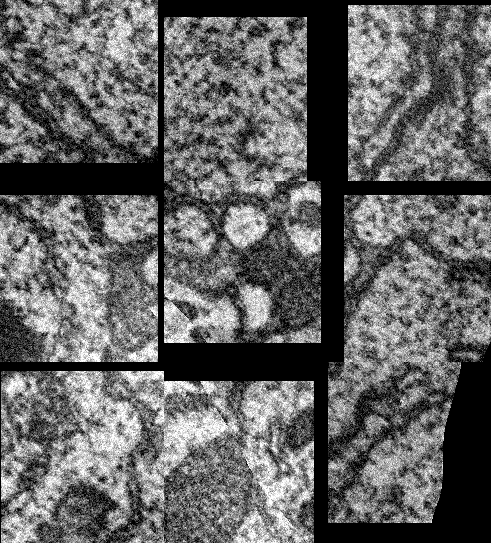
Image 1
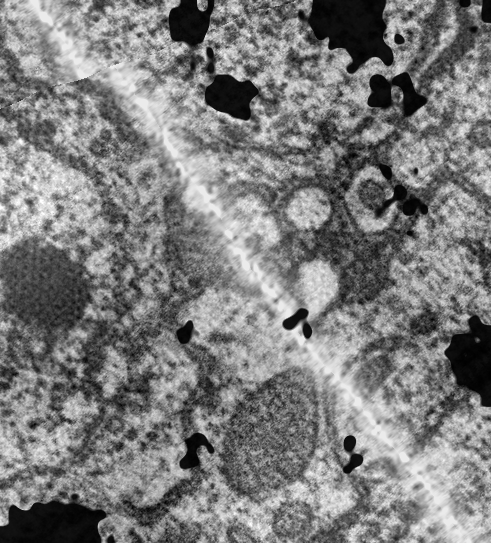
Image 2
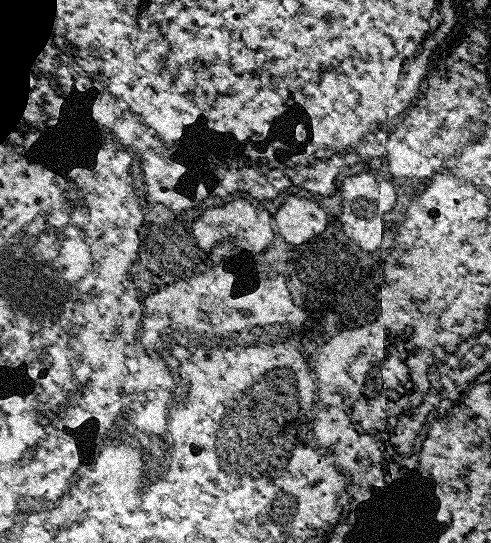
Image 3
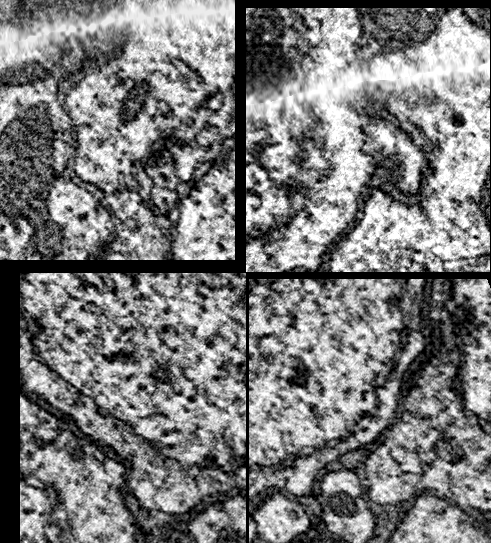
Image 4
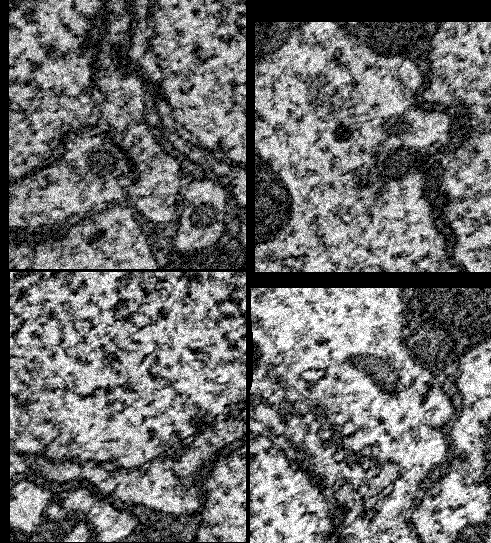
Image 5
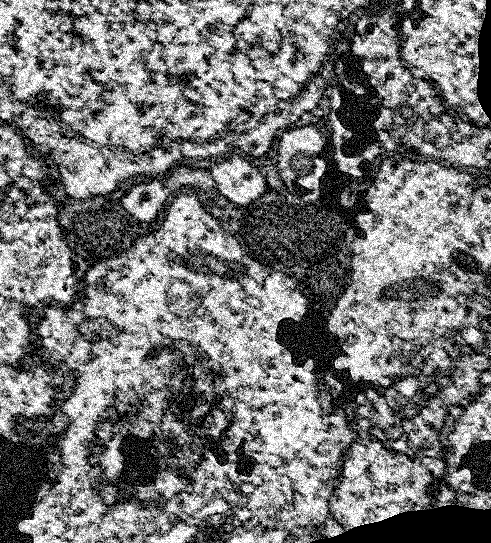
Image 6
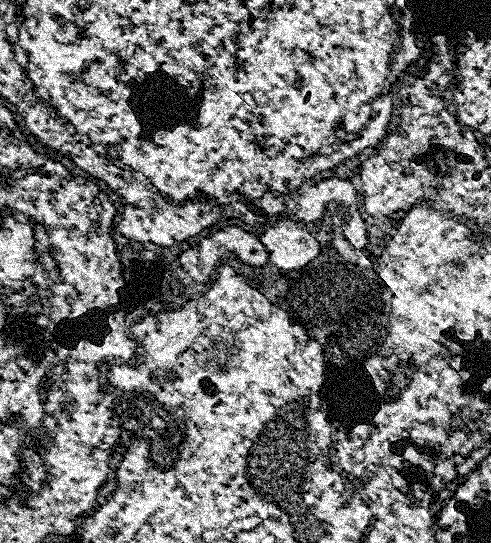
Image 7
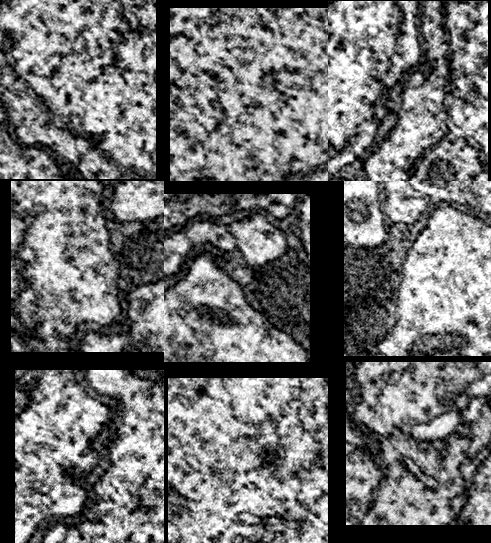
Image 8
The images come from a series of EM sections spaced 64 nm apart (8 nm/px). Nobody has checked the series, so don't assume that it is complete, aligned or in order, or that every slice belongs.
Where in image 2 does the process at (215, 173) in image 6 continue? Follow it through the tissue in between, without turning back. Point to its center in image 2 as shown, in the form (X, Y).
(309, 209)

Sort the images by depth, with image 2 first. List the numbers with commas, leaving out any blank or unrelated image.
2, 1, 3, 4, 7, 5, 8, 6

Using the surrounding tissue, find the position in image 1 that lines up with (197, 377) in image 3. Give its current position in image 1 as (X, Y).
(163, 429)

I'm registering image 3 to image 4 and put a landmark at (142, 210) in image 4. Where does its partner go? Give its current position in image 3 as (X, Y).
(382, 476)

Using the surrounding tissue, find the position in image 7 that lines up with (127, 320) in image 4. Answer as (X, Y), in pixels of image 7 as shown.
(124, 56)

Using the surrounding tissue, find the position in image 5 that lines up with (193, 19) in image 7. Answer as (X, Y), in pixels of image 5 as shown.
(109, 305)

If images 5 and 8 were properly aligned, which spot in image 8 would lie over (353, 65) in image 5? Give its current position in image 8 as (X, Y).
(171, 320)

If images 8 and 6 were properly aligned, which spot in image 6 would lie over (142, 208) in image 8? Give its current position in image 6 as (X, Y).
(97, 188)

